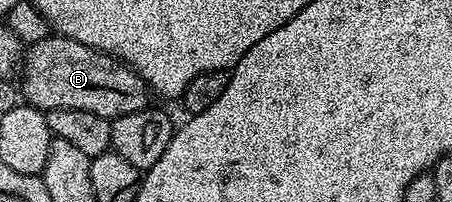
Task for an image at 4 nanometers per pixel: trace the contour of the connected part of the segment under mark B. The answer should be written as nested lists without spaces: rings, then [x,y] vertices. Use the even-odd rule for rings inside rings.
[[[52,33],[26,47],[21,63],[22,78],[22,101],[44,112],[77,108],[81,112],[93,112],[93,116],[114,120],[149,106],[149,87],[136,70],[112,54],[102,54],[61,34]]]

